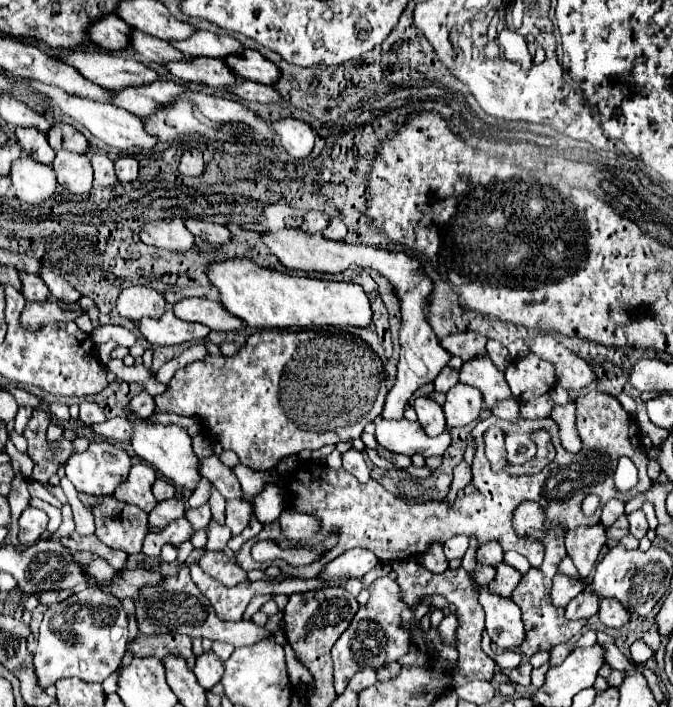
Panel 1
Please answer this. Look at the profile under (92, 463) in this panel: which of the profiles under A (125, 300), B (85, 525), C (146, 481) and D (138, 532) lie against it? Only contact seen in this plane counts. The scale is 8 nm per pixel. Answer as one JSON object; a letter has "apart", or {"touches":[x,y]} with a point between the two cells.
{"A":"apart","B":{"touches":[72,484]},"C":{"touches":[124,479]},"D":{"touches":[103,495]}}

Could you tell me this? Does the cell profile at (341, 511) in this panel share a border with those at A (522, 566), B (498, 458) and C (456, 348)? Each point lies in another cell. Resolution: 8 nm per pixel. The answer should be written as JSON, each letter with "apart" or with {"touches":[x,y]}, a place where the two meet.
{"A":{"touches":[522,556]},"B":{"touches":[504,446]},"C":"apart"}

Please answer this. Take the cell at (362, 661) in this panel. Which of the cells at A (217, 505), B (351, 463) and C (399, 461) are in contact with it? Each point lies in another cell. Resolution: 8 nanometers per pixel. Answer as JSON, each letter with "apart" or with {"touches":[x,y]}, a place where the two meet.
{"A":"apart","B":"apart","C":"apart"}

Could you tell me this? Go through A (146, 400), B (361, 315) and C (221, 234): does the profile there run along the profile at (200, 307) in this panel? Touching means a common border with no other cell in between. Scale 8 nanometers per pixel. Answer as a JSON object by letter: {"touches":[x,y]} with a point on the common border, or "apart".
{"A":"apart","B":{"touches":[232,313]},"C":"apart"}

